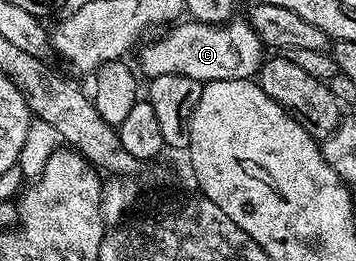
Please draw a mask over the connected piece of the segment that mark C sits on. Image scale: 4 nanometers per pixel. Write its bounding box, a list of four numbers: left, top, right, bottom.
[144,19,266,83]

